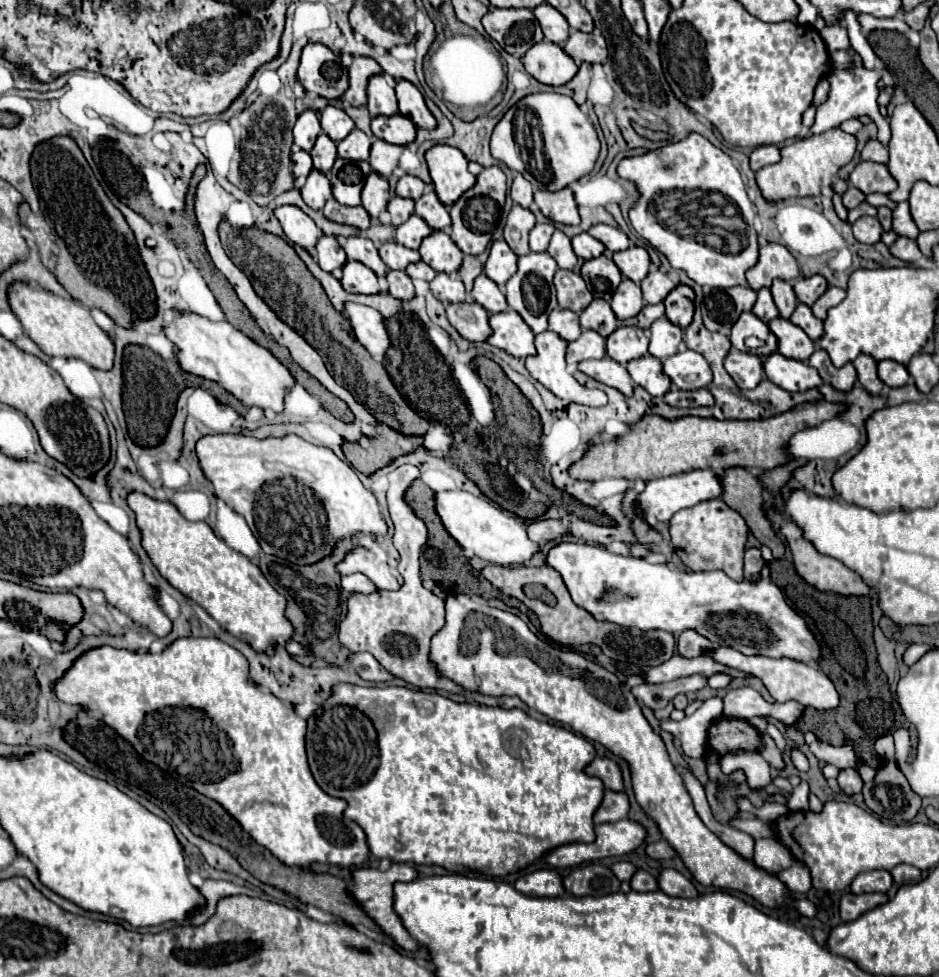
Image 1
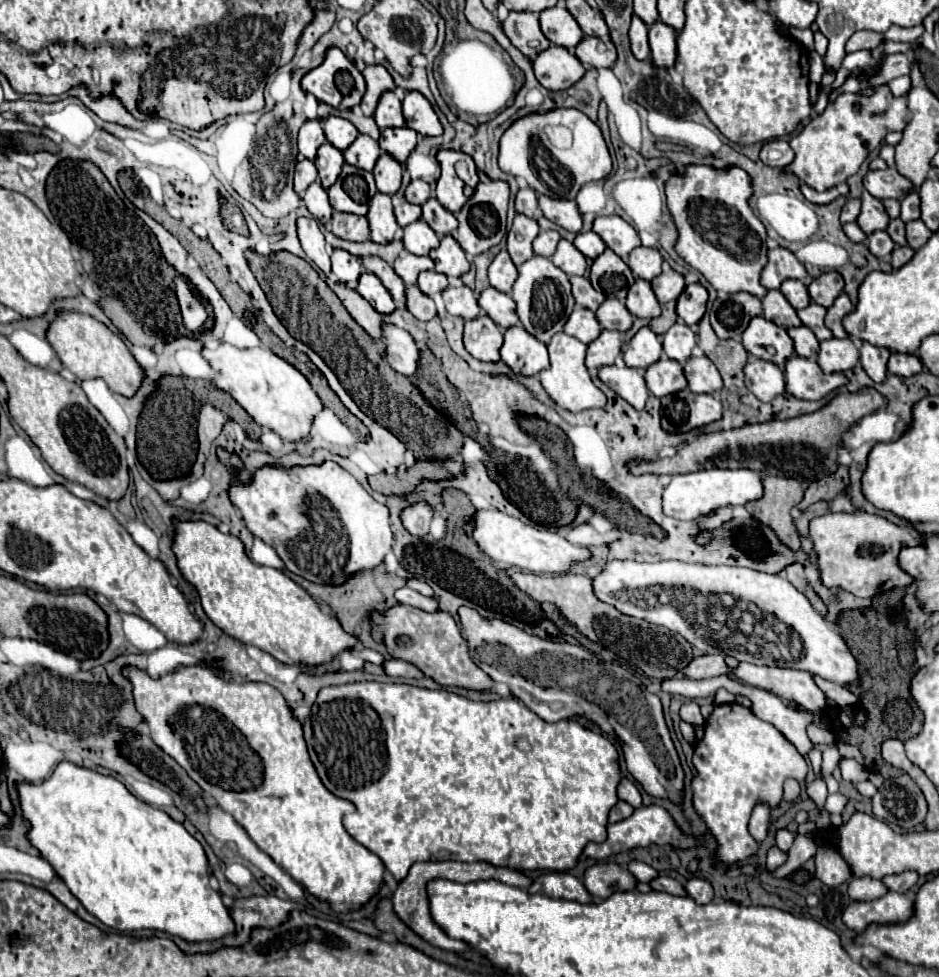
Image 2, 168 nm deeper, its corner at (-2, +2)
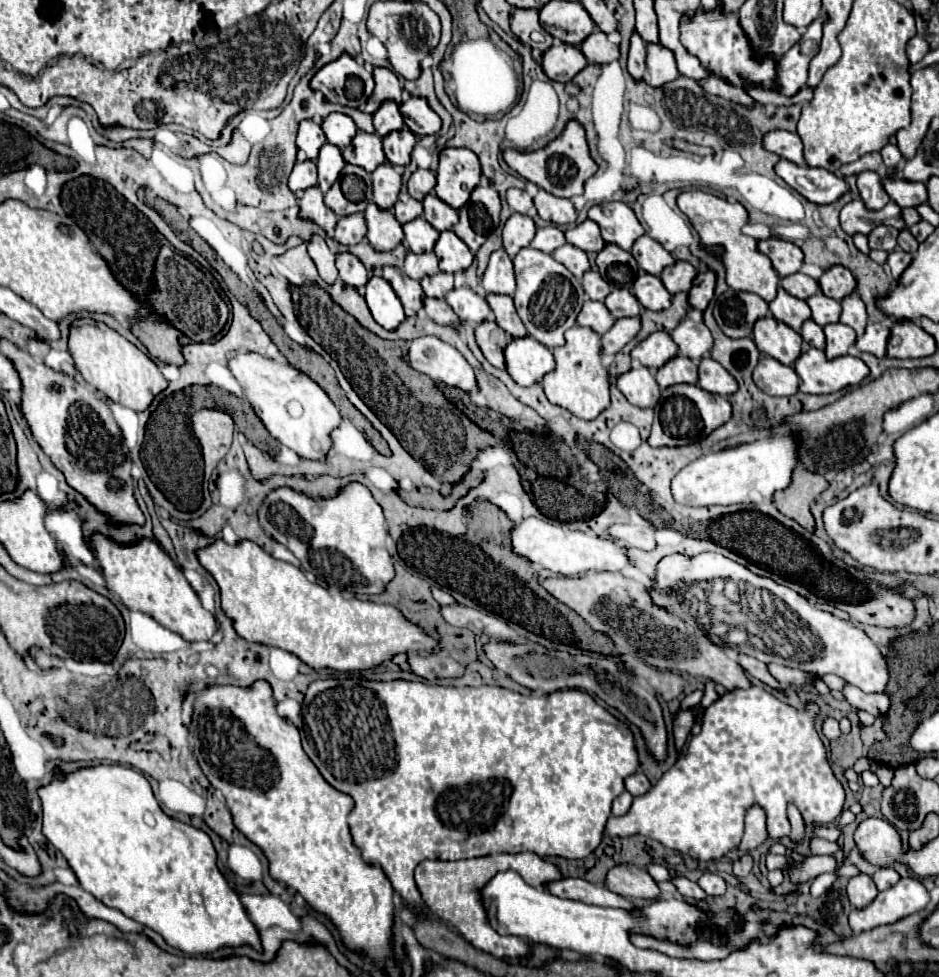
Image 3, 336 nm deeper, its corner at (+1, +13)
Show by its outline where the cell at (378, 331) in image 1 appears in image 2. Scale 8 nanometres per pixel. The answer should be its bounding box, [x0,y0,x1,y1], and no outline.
[382,323,418,377]

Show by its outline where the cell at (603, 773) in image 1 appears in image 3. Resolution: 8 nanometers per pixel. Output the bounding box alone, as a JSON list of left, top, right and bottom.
[625,772,651,796]

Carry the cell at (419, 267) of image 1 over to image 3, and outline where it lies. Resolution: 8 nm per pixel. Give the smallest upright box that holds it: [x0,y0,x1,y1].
[421,274,453,298]

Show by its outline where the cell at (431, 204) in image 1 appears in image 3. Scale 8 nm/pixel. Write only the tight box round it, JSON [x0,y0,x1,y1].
[423,194,459,232]

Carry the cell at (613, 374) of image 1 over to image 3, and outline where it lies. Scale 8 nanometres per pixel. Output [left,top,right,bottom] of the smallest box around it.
[617,366,661,408]

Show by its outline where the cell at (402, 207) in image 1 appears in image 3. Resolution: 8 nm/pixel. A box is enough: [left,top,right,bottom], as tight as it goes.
[393,198,423,224]

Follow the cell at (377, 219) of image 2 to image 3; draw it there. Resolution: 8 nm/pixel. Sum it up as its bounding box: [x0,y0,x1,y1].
[365,204,403,252]

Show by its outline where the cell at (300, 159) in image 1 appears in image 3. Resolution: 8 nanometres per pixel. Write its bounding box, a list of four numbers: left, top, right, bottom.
[289,160,317,194]

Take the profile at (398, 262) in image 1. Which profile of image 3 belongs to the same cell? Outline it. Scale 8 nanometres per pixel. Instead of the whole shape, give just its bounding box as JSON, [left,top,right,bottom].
[403,252,439,280]

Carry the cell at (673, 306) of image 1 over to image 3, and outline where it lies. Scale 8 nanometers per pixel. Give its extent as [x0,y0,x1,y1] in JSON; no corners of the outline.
[689,270,715,310]

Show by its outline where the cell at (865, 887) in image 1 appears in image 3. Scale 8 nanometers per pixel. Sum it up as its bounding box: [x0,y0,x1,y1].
[847,874,877,910]

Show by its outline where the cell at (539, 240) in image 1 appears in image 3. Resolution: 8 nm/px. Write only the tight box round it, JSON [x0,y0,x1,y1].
[531,226,565,254]

